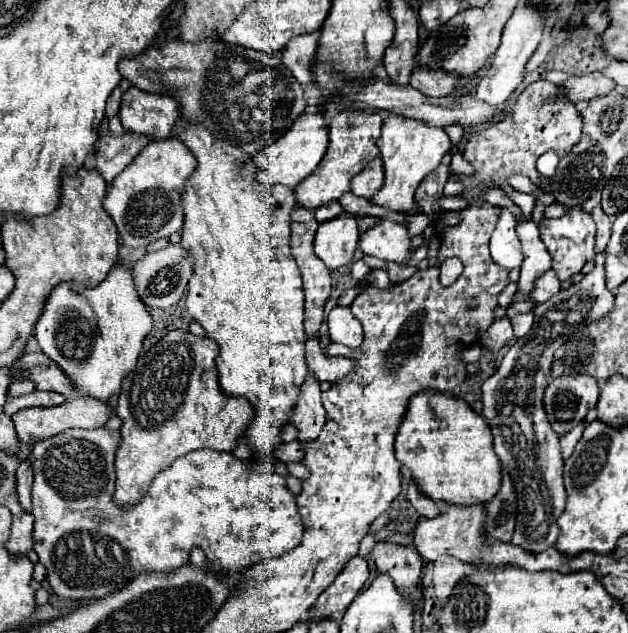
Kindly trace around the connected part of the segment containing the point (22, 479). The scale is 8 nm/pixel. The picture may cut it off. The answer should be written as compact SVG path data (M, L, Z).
M24 459L20 463L20 467L16 469L16 489L18 489L18 497L20 497L20 505L30 511L32 509L32 501L30 501L30 489L32 489L32 481L34 481L34 469L32 469L32 461Z

